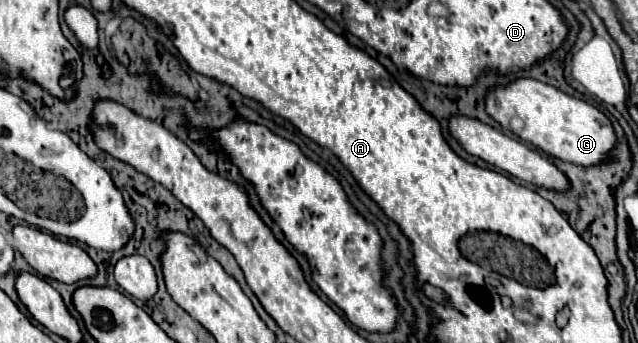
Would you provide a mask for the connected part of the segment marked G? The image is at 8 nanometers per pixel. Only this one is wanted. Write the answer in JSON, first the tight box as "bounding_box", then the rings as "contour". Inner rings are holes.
{"bounding_box":[487,79,617,165],"contour":[[[517,79],[507,87],[499,87],[487,95],[487,113],[507,131],[515,133],[525,143],[531,143],[533,147],[541,149],[543,153],[557,157],[567,163],[575,165],[601,165],[603,161],[609,161],[609,153],[615,149],[617,135],[613,131],[611,121],[593,105],[589,105],[583,99],[575,99],[551,85],[545,85],[537,79]]]}

